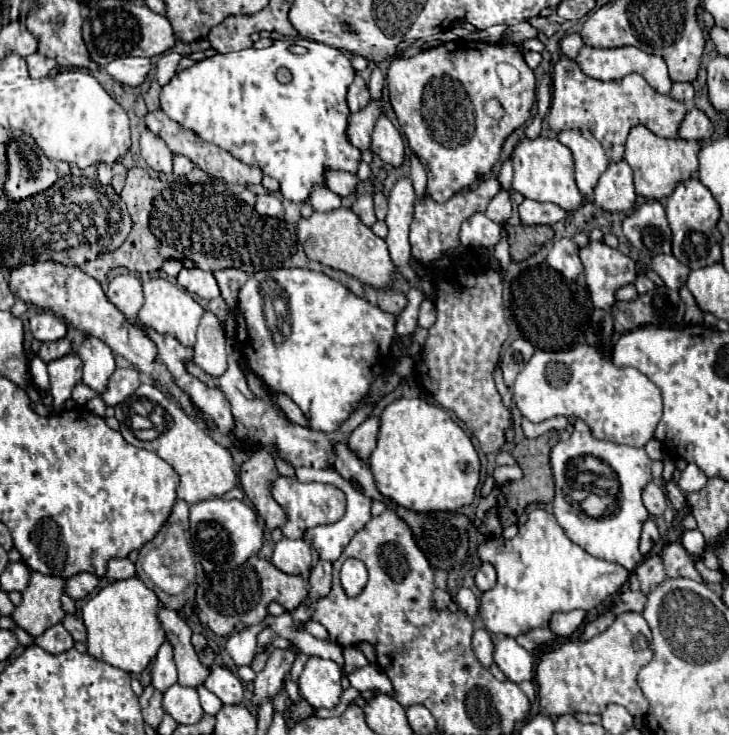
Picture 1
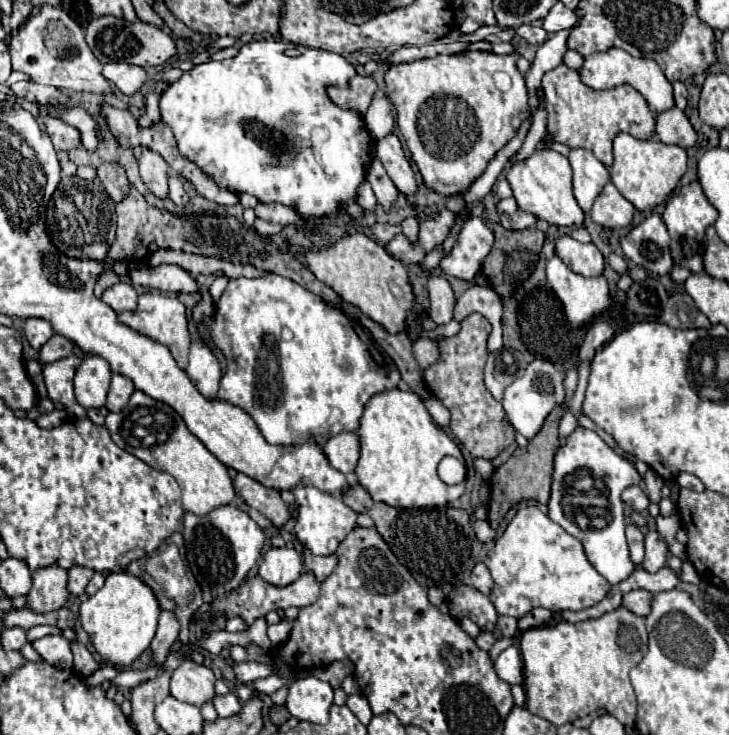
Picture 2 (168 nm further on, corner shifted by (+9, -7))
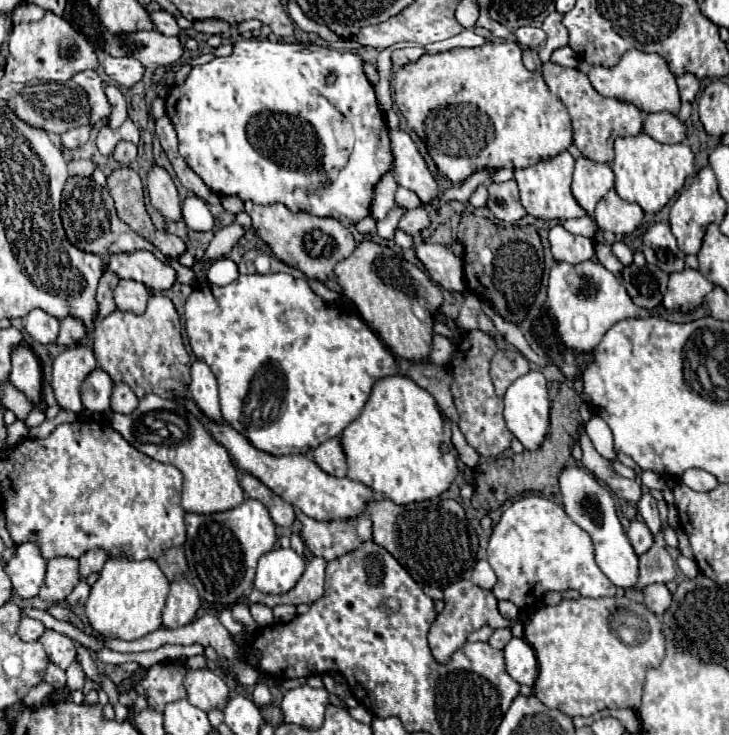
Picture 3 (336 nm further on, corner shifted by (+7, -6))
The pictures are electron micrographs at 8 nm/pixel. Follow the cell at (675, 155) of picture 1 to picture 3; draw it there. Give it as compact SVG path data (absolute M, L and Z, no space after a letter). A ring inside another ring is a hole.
M638 133L634 137L620 137L614 141L616 157L612 161L612 171L614 171L614 189L616 193L630 203L638 203L644 213L656 213L660 211L672 197L678 193L686 177L694 169L694 155L686 143L678 145L664 145L654 141L646 133Z

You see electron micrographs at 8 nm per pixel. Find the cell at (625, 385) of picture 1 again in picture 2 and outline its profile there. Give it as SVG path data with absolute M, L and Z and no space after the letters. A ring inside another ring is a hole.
M532 360L528 364L528 370L522 378L514 380L506 392L504 392L504 398L502 398L502 404L504 404L504 410L506 410L506 416L508 416L508 422L514 426L516 432L520 432L524 438L532 440L538 430L542 428L546 416L550 414L550 410L556 406L556 404L562 404L564 402L564 386L562 386L562 380L564 380L564 368L560 364L552 364L548 360Z

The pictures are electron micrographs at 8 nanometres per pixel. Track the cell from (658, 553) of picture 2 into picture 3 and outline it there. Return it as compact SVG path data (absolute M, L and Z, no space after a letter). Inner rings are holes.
M644 493L642 499L638 501L638 513L644 517L644 523L648 525L652 535L658 535L662 531L662 521L660 521L660 515L658 515L658 507L656 507L656 501L650 493Z

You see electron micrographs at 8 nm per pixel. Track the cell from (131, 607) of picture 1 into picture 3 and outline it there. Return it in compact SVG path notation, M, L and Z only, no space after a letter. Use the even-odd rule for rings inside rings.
M108 557L84 605L86 617L94 631L108 637L134 641L162 627L160 615L162 615L168 591L170 591L170 583L154 559L128 561L128 559Z

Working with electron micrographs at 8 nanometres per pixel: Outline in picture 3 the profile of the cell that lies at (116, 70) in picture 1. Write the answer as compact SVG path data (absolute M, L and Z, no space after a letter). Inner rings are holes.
M106 55L104 61L102 61L102 67L104 67L106 75L112 81L116 81L118 85L122 85L122 87L134 87L142 79L142 75L144 75L142 63L132 59L132 57L116 59L116 57Z

